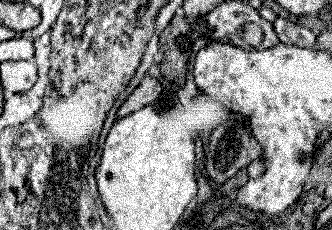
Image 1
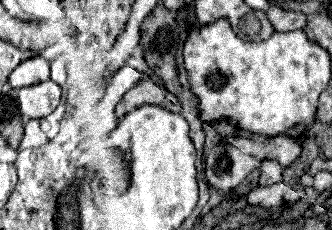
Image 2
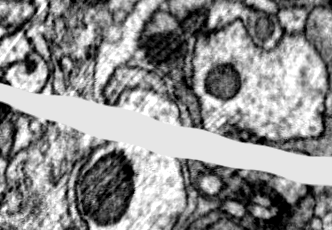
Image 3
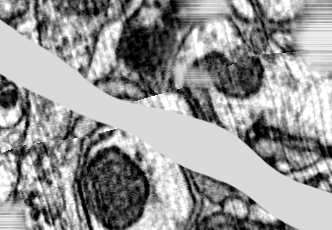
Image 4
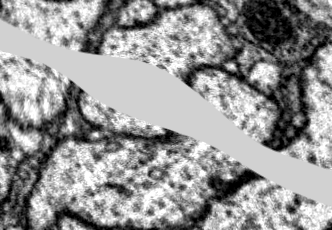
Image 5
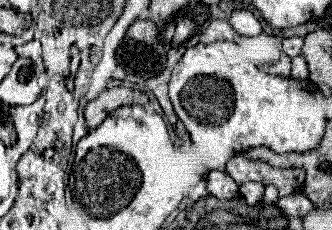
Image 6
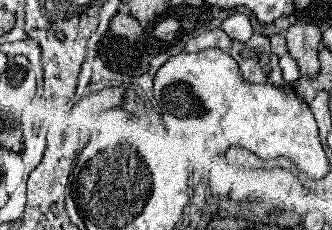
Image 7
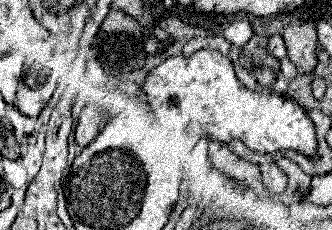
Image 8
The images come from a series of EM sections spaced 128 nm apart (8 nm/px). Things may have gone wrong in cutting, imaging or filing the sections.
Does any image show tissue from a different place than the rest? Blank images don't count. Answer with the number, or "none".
5

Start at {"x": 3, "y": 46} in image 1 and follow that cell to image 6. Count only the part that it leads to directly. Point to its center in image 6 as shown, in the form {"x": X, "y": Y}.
{"x": 0, "y": 60}

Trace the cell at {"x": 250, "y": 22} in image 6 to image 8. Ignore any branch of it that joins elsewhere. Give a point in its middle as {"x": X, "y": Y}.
{"x": 239, "y": 33}

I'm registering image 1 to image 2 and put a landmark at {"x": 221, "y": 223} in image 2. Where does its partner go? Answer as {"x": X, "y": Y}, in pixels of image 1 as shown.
{"x": 212, "y": 221}

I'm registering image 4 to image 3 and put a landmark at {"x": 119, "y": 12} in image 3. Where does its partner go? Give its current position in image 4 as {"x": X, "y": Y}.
{"x": 115, "y": 15}

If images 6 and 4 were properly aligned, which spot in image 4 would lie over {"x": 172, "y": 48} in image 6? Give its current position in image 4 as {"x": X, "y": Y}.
{"x": 171, "y": 32}

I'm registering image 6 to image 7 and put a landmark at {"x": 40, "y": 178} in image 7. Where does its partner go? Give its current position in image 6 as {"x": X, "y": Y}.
{"x": 34, "y": 175}

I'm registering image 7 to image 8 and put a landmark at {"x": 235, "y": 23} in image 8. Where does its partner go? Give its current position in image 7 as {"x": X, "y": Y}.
{"x": 232, "y": 25}

